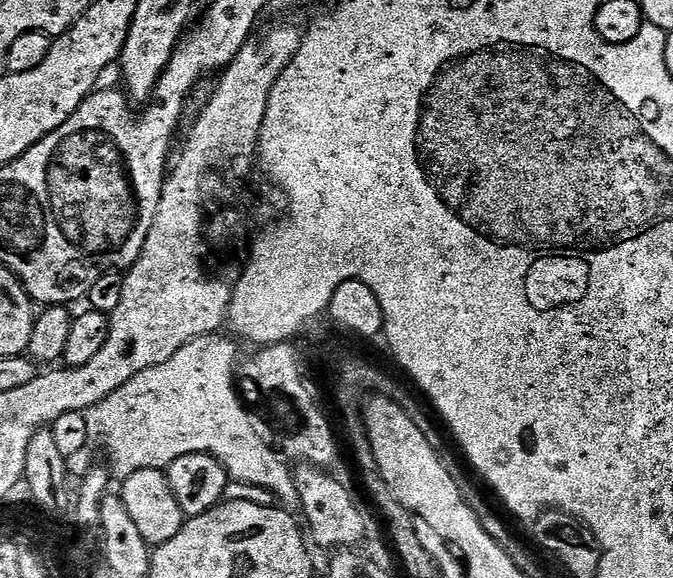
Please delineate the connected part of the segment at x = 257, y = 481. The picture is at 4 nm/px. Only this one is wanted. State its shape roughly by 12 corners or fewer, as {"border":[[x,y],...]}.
{"border":[[199,336],[84,413],[113,477],[209,452],[299,509],[238,391],[235,346]]}

